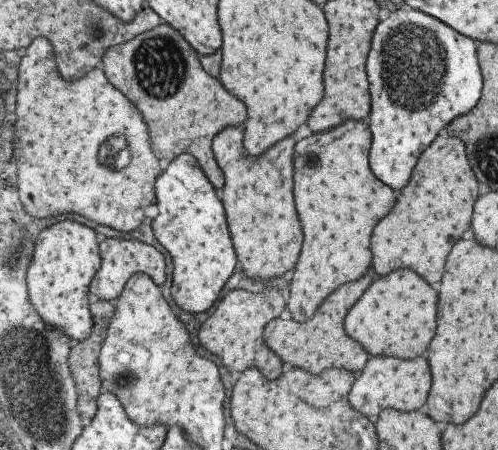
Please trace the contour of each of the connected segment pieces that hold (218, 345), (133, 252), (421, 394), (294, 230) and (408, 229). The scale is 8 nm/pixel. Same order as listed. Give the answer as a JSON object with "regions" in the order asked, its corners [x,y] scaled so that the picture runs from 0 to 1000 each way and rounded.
{"regions":[[[[544,636],[532,649],[492,649],[464,644],[432,676],[432,689],[400,724],[396,747],[400,764],[444,804],[458,827],[492,827],[496,818],[514,818],[536,844],[548,844],[564,827],[564,800],[532,769],[528,729],[540,711],[552,711],[572,684],[572,671],[556,644]]],[[[211,529],[197,542],[197,567],[201,589],[181,622],[177,649],[199,667],[227,673],[259,613],[267,609],[293,609],[317,638],[331,624],[331,573],[309,547],[273,533]]],[[[749,791],[737,800],[733,818],[725,822],[721,840],[701,867],[701,898],[705,907],[729,924],[757,924],[765,911],[787,907],[801,916],[829,916],[837,911],[861,871],[861,818],[849,796],[829,800],[797,800],[777,791]]],[[[484,280],[448,284],[436,302],[428,302],[424,333],[452,391],[442,444],[456,480],[474,580],[496,618],[532,627],[548,613],[564,613],[572,600],[584,600],[604,551],[604,507],[584,436],[584,351],[592,311],[580,302],[548,320],[548,329],[536,329],[524,347],[500,347],[484,320],[484,298]]],[[[878,298],[861,329],[837,351],[825,396],[813,418],[805,418],[793,458],[749,507],[741,542],[749,600],[765,613],[793,596],[825,596],[853,627],[882,627],[894,569],[942,502],[954,440],[958,400],[934,356],[926,311]]]]}

